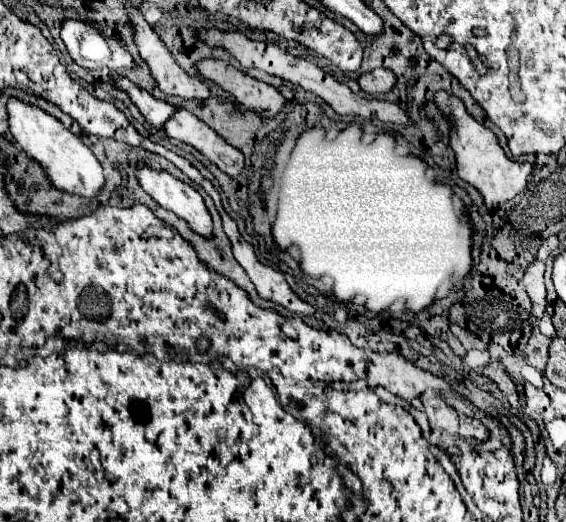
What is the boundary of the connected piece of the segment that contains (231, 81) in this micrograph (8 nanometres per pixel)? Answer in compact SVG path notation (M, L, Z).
M203 59L195 65L195 69L201 77L215 81L221 89L229 91L241 105L263 117L277 115L285 103L285 99L275 87L245 75L243 71L235 69L225 61Z

